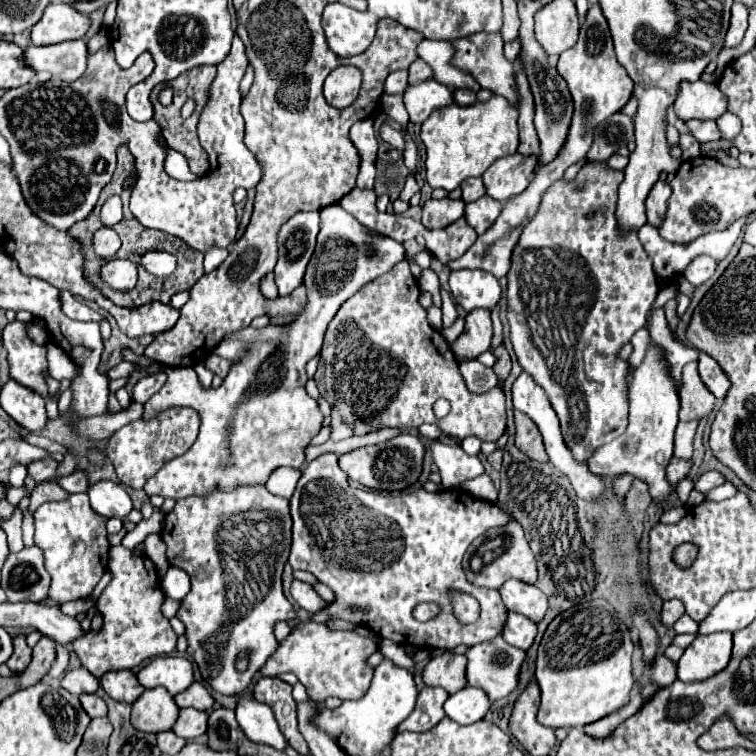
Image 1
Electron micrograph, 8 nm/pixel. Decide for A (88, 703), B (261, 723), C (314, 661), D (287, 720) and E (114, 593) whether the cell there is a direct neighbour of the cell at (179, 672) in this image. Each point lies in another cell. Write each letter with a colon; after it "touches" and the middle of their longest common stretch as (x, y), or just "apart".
A: apart
B: apart
C: apart
D: apart
E: touches (158, 656)

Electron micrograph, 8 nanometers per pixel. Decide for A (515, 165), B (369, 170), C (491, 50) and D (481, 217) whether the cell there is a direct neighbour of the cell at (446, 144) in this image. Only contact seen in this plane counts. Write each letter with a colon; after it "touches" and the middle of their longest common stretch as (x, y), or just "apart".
A: touches (496, 160)
B: apart
C: touches (505, 99)
D: apart

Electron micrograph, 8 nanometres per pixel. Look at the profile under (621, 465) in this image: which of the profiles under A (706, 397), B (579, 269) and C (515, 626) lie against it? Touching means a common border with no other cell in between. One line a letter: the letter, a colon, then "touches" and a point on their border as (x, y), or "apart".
A: touches (679, 404)
B: touches (624, 428)
C: apart

